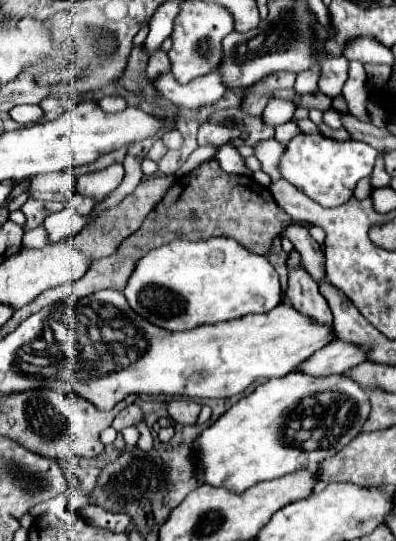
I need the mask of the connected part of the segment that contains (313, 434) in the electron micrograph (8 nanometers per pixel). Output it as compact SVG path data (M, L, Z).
M290 372L282 378L270 378L268 382L260 384L252 394L240 398L194 440L194 450L198 458L196 478L200 480L200 484L242 494L258 482L274 480L302 468L314 470L322 460L332 458L336 452L340 452L362 430L368 412L368 394L362 392L362 388L358 388L358 384L354 384L352 380L344 380L344 376L340 374L314 378L302 372Z

